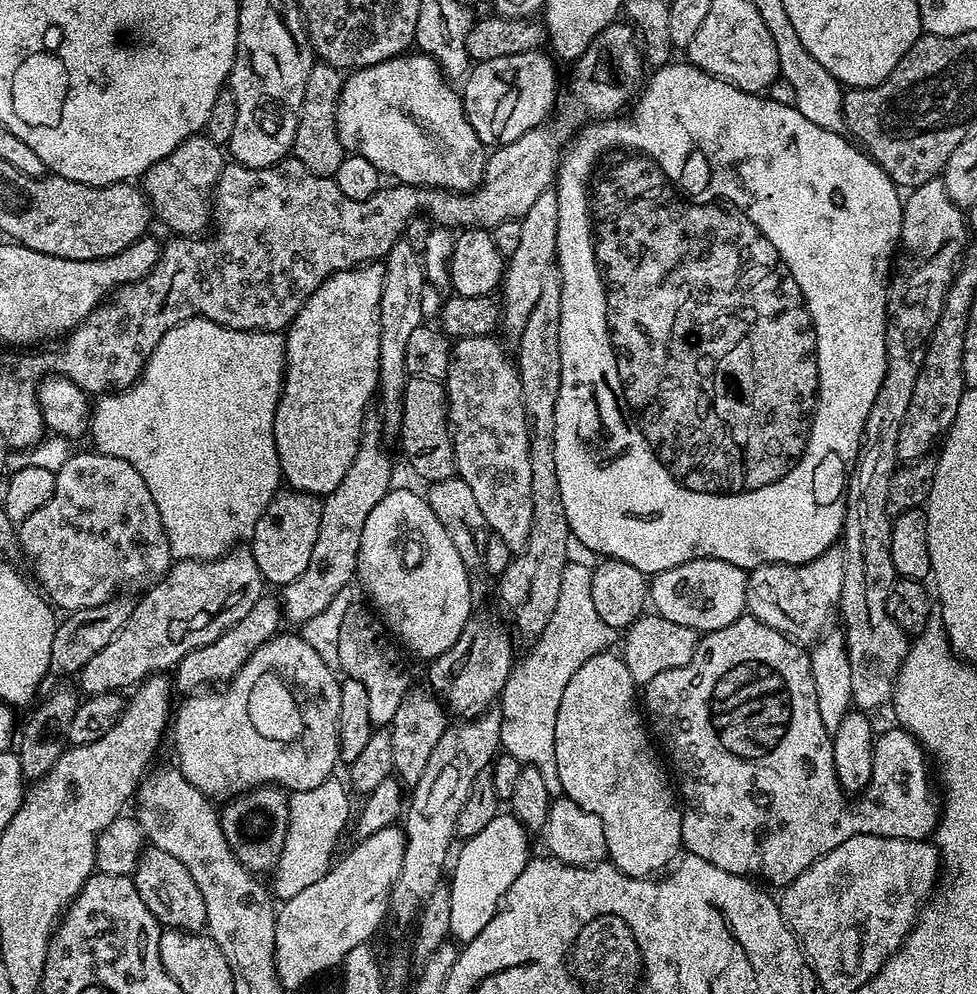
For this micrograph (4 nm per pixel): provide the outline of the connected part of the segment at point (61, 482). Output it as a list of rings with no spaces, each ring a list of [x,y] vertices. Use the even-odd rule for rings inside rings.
[[[89,450],[80,452],[77,456],[76,453],[69,455],[67,467],[108,468],[108,496],[100,484],[88,488],[84,480],[57,479],[50,502],[46,502],[46,506],[38,506],[38,510],[27,513],[19,521],[18,535],[20,552],[28,559],[28,564],[36,575],[35,583],[57,609],[64,608],[65,613],[70,613],[100,606],[102,602],[124,590],[127,584],[159,578],[172,567],[174,561],[166,530],[160,521],[158,506],[154,506],[154,498],[150,498],[150,490],[146,490],[142,474],[138,474],[138,470],[130,466],[130,462]]]

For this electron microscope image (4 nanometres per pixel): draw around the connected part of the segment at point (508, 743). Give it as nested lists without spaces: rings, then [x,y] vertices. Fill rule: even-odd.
[[[570,560],[563,568],[561,589],[558,590],[557,605],[550,621],[535,637],[532,648],[522,662],[515,665],[501,692],[501,749],[507,755],[518,758],[521,765],[539,769],[552,798],[563,795],[554,751],[554,729],[563,691],[585,662],[600,652],[613,649],[620,638],[619,631],[607,626],[599,617],[594,598],[591,597],[592,582],[592,568],[589,565]]]

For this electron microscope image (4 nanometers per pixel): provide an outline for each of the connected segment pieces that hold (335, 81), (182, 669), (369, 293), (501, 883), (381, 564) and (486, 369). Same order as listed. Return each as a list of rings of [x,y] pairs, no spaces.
[[[323,62],[313,63],[310,78],[306,78],[306,94],[302,94],[302,106],[298,114],[298,130],[294,134],[291,155],[310,174],[335,177],[338,166],[342,166],[346,155],[342,142],[338,138],[336,125],[336,107],[340,91],[344,85],[341,69]]]
[[[271,594],[261,596],[258,602],[254,602],[254,607],[242,618],[242,622],[234,622],[230,630],[226,630],[210,646],[202,646],[198,650],[190,650],[181,658],[180,663],[174,669],[174,688],[177,693],[192,694],[205,686],[216,686],[221,682],[227,682],[233,676],[242,670],[242,666],[262,646],[267,640],[272,639],[281,631],[282,625],[282,604],[279,599],[276,600]]]
[[[373,262],[359,264],[356,268],[347,268],[322,282],[310,298],[298,310],[298,314],[286,329],[284,341],[284,387],[280,393],[280,401],[274,414],[274,446],[278,450],[278,462],[283,483],[289,489],[305,492],[311,496],[326,497],[338,490],[338,482],[346,478],[346,470],[350,470],[350,462],[358,454],[360,435],[364,433],[364,417],[369,415],[368,403],[373,403],[380,387],[380,303],[382,302],[382,282],[384,281],[383,263]]]
[[[513,814],[504,815],[496,815],[486,830],[478,830],[478,834],[463,841],[459,845],[460,853],[459,848],[455,853],[450,868],[450,936],[453,941],[467,942],[482,934],[486,922],[490,922],[500,908],[506,890],[514,886],[514,878],[528,865],[529,829]]]
[[[393,487],[386,498],[382,498],[382,502],[370,510],[366,526],[362,526],[362,546],[358,546],[356,574],[358,584],[364,587],[365,594],[372,599],[371,607],[381,621],[391,629],[395,639],[405,649],[408,647],[424,662],[431,662],[450,650],[454,642],[458,642],[458,634],[462,634],[469,616],[473,615],[472,580],[468,577],[471,576],[470,569],[462,562],[454,542],[450,542],[434,510],[430,510],[427,499],[408,488]]]
[[[495,335],[459,337],[452,344],[452,361],[443,386],[448,392],[448,429],[452,431],[456,476],[474,490],[474,499],[478,501],[478,510],[482,510],[482,518],[486,518],[489,533],[502,538],[513,554],[519,554],[528,547],[534,510],[534,498],[530,498],[528,419],[517,361],[508,357],[507,350],[496,339]]]

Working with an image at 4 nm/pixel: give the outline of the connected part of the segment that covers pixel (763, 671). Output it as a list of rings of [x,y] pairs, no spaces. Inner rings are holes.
[[[747,614],[740,616],[734,622],[730,622],[730,626],[722,626],[722,630],[714,630],[713,632],[705,632],[696,641],[696,649],[694,650],[694,658],[690,658],[690,662],[686,662],[686,666],[678,666],[678,670],[665,670],[663,674],[658,674],[655,678],[650,678],[650,682],[643,685],[642,688],[642,708],[646,713],[647,723],[650,725],[650,732],[658,741],[659,747],[668,751],[667,763],[670,765],[671,775],[674,777],[675,783],[678,785],[678,796],[682,801],[682,811],[680,813],[680,821],[682,822],[682,838],[680,843],[683,851],[689,856],[697,856],[698,858],[706,858],[706,862],[714,862],[714,866],[718,866],[718,870],[726,870],[735,876],[746,876],[749,878],[759,878],[761,881],[769,880],[772,884],[780,884],[779,886],[787,886],[790,882],[794,882],[794,878],[798,878],[798,874],[802,874],[802,870],[806,870],[814,862],[818,862],[818,858],[822,858],[826,854],[830,854],[830,850],[834,850],[834,846],[842,846],[842,842],[846,842],[846,838],[854,838],[862,834],[870,834],[871,836],[881,836],[882,838],[902,838],[903,840],[928,840],[935,833],[939,822],[941,805],[932,797],[932,788],[928,785],[928,764],[930,768],[930,760],[926,755],[924,748],[909,734],[905,728],[899,726],[891,726],[884,733],[876,736],[876,745],[874,746],[874,774],[870,774],[870,782],[864,787],[864,791],[859,793],[858,798],[851,804],[849,797],[838,782],[838,774],[834,770],[834,750],[832,749],[832,737],[826,730],[826,726],[822,726],[822,717],[818,714],[818,694],[814,686],[814,674],[812,673],[811,655],[795,640],[789,636],[783,636],[778,630],[774,630],[770,626],[766,626],[762,622],[758,622],[753,616]]]

